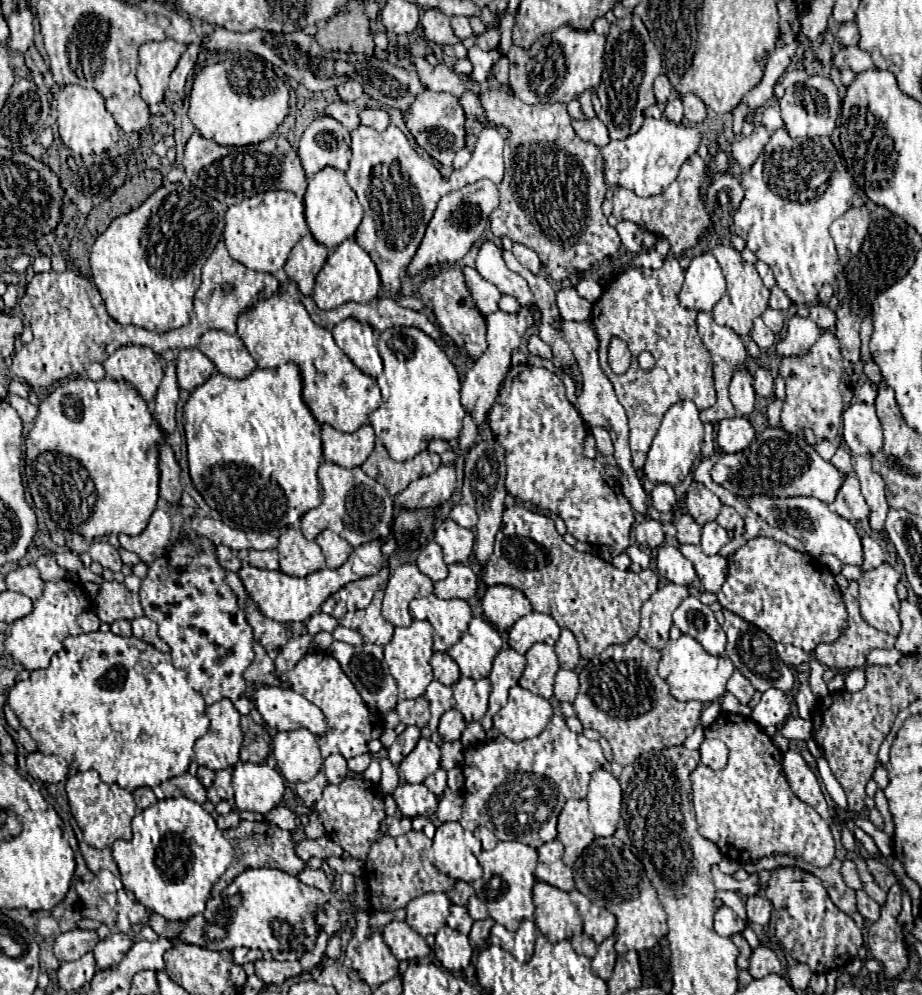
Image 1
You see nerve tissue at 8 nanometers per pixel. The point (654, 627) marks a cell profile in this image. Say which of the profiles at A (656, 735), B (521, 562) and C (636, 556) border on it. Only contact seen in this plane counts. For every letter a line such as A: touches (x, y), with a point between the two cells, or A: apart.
A: touches (647, 643)
B: touches (641, 608)
C: apart

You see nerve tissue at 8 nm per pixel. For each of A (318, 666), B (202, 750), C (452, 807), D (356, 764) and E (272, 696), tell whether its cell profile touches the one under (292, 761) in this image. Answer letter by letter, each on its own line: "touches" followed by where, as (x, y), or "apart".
A: touches (319, 748)
B: apart
C: apart
D: apart
E: touches (296, 729)

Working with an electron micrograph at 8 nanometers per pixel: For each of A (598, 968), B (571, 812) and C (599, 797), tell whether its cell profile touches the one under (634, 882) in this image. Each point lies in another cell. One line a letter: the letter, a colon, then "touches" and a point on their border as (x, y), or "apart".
A: touches (614, 947)
B: touches (582, 851)
C: touches (604, 836)

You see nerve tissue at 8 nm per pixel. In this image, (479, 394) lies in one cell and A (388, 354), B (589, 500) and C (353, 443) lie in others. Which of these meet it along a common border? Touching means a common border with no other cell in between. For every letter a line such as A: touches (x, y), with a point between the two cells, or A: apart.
A: touches (460, 398)
B: touches (497, 395)
C: apart

